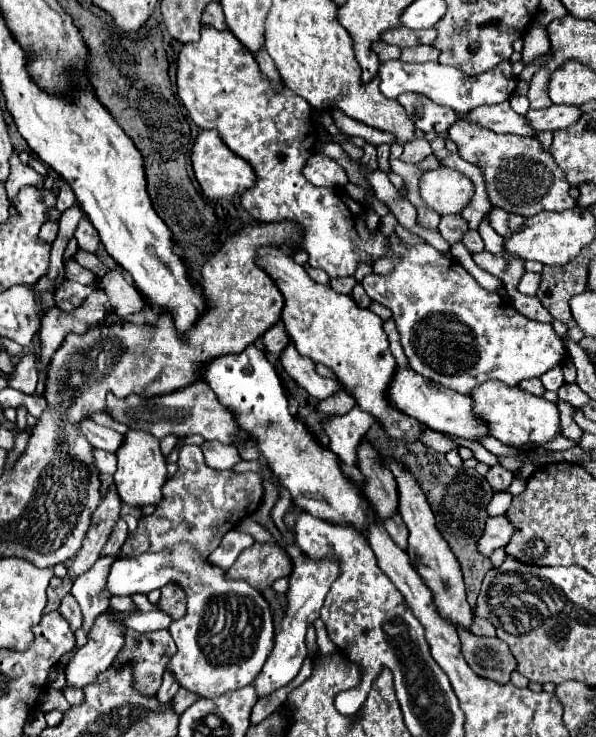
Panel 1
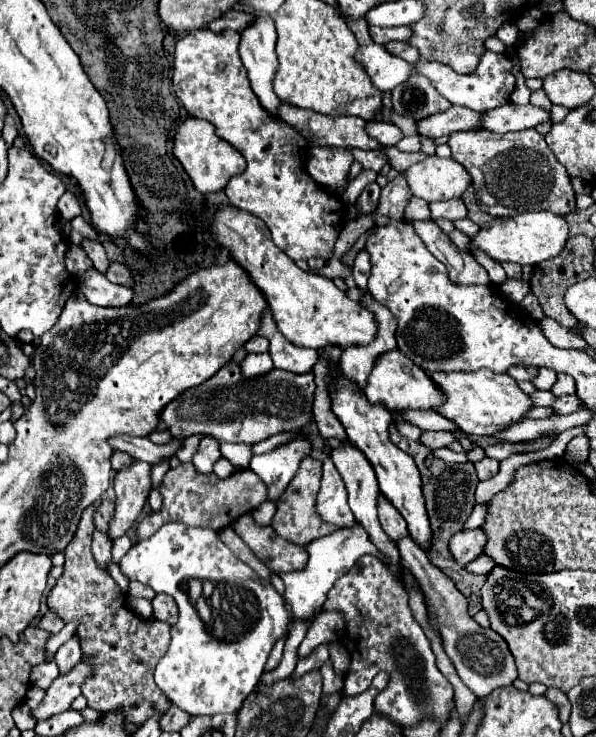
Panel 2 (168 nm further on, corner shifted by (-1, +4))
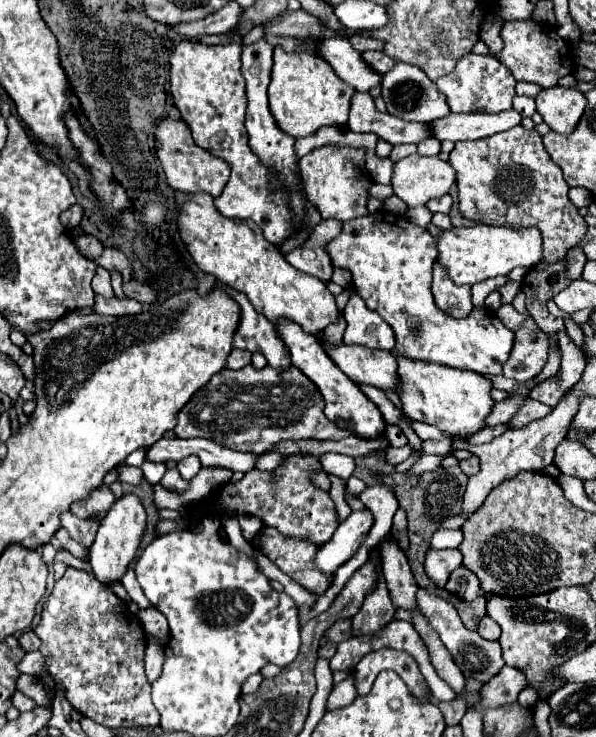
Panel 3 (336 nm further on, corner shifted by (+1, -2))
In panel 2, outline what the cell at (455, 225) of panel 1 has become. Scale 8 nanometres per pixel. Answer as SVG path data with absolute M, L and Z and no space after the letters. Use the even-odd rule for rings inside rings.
M461 199L433 201L433 203L429 203L429 209L431 209L431 217L443 217L443 219L449 219L449 221L467 217L467 209L465 209Z

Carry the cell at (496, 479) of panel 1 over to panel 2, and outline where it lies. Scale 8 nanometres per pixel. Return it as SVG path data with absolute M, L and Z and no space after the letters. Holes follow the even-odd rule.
M485 457L485 459L477 461L473 467L475 467L479 479L491 479L491 477L497 475L497 471L499 471L499 461L495 461L495 459L487 459L487 457Z

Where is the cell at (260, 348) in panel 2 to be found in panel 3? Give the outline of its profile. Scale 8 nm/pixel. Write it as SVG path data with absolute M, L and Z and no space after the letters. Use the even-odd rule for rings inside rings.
M233 349L231 355L227 357L227 367L229 369L241 369L245 365L251 363L251 353L249 351L239 351L239 349Z

